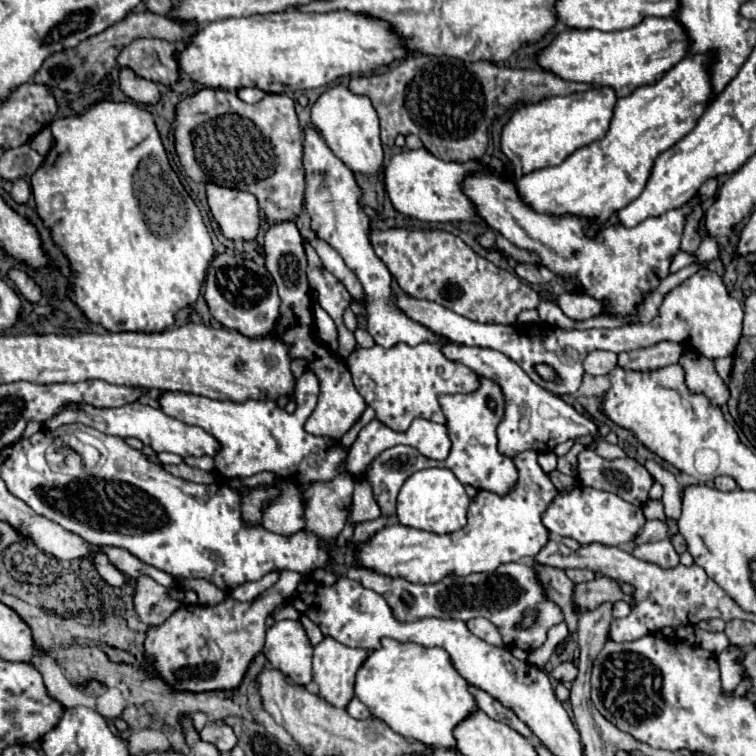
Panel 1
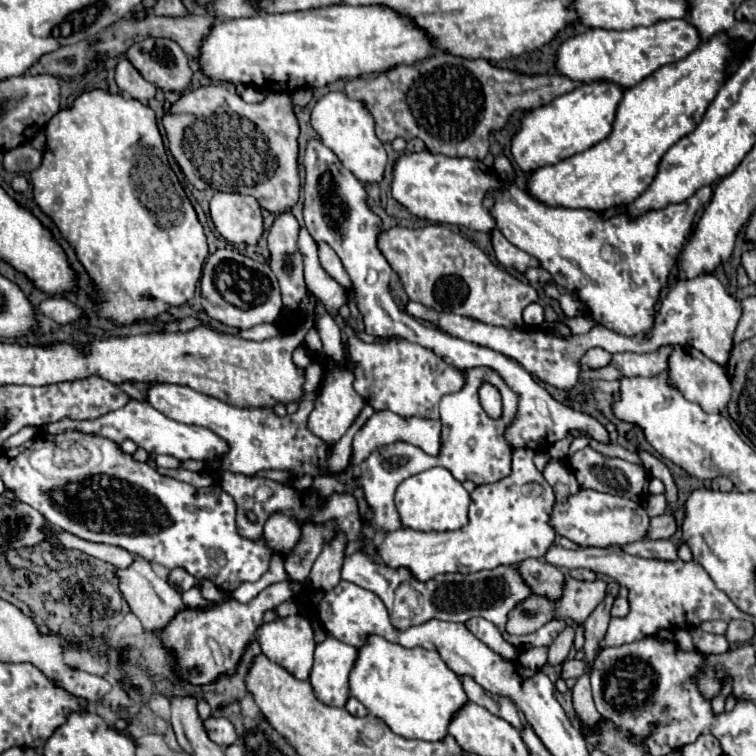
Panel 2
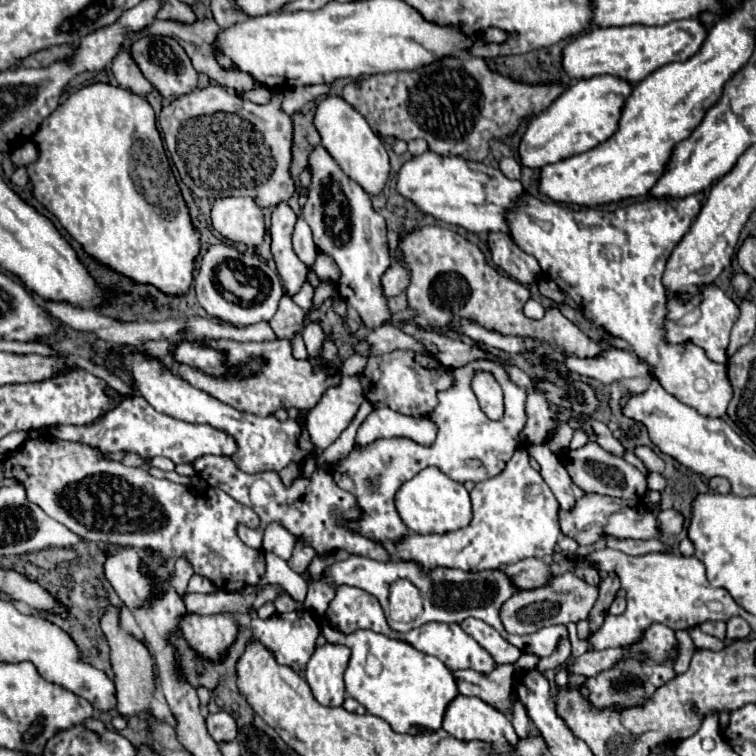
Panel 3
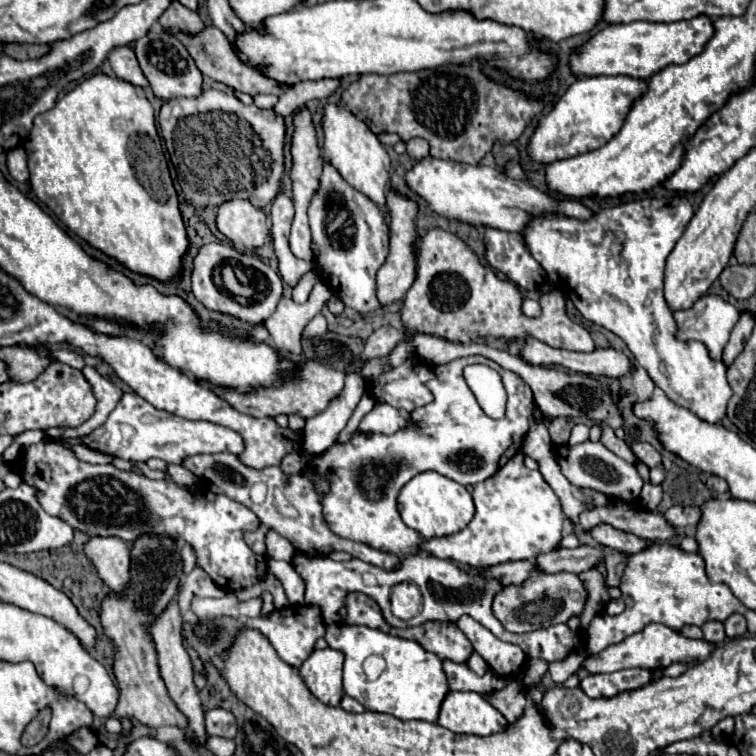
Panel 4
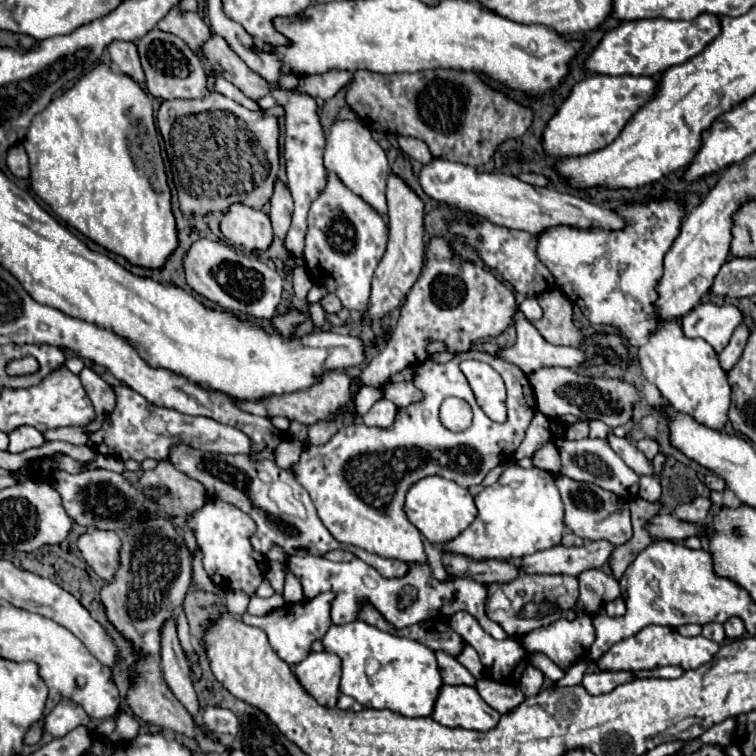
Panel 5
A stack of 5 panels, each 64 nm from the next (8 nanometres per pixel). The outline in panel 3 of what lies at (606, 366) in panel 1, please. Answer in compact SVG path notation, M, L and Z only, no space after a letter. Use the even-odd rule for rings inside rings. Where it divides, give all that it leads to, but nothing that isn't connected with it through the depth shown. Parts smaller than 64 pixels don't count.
M424 226L422 230L404 234L390 256L406 260L410 270L410 286L406 290L408 306L414 310L412 322L420 328L448 332L454 330L450 326L452 320L462 318L500 334L536 338L552 348L560 348L576 356L598 356L602 350L574 322L562 316L556 306L546 310L540 320L526 318L522 306L528 300L528 288L504 274L500 276L500 272L484 260L480 248L458 232L440 226Z

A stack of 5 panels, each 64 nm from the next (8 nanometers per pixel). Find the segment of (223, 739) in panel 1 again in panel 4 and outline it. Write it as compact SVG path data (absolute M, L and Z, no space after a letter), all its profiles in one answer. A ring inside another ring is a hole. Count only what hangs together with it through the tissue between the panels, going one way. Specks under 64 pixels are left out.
M214 708L214 710L206 710L204 714L206 720L206 732L210 736L220 736L220 738L234 738L236 736L236 718L232 712L222 710L222 708Z

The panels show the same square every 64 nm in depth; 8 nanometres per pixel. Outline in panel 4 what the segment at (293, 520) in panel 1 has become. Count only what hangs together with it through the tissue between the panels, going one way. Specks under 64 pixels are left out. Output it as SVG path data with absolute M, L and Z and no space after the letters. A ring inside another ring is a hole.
M270 532L270 534L268 534L266 546L268 546L268 552L266 552L268 558L290 562L292 556L294 556L292 544L288 544L288 540L284 540L284 536L280 536L280 534L276 534L276 532Z

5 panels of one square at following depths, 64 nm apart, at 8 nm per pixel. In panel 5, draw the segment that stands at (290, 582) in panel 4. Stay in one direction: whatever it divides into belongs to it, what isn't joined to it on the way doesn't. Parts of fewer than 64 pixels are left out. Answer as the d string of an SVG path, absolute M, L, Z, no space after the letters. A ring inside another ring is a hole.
M286 568L284 598L286 598L286 602L290 602L290 604L296 604L296 602L302 602L302 600L304 600L304 596L302 596L302 586L300 586L300 582L296 580L296 576L292 576L292 572L288 572L288 568Z

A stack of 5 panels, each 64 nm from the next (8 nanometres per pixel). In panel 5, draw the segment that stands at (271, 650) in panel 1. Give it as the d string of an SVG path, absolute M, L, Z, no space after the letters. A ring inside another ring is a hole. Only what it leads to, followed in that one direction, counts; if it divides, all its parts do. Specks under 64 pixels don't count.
M322 592L318 596L314 596L312 600L304 600L300 604L284 604L282 608L272 610L266 616L252 616L252 614L244 614L242 620L250 626L262 628L270 640L272 650L290 666L298 664L300 660L304 660L310 654L310 644L314 640L320 640L324 636L324 632L332 626L330 620L330 606L332 600L336 598L334 592Z

